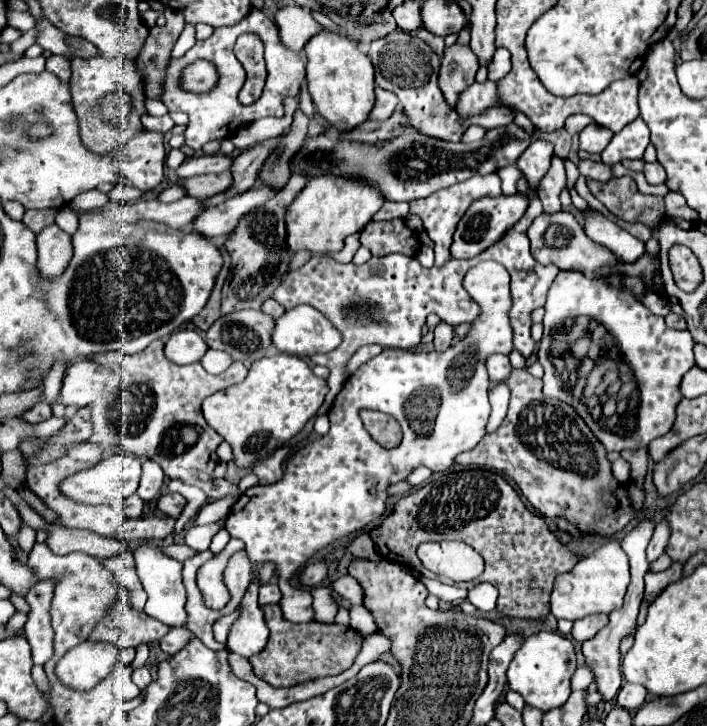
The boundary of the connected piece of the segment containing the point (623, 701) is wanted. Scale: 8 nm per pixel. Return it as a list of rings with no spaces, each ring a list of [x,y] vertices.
[[[624,682],[616,696],[616,704],[626,710],[638,710],[646,702],[646,694],[648,694],[648,690],[644,690],[644,686]]]

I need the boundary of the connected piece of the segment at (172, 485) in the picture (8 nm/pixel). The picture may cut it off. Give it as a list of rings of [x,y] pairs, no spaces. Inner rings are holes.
[[[172,480],[168,485],[168,489],[170,492],[179,491],[180,494],[185,496],[188,500],[182,514],[176,520],[174,533],[178,534],[182,532],[184,526],[196,516],[205,503],[207,496],[201,489],[186,485],[181,480]]]

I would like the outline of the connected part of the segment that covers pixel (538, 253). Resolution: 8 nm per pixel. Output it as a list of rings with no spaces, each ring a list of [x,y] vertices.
[[[562,210],[560,214],[540,214],[532,222],[532,226],[528,228],[528,238],[530,238],[530,252],[540,264],[554,264],[560,270],[578,270],[578,272],[586,274],[588,278],[600,278],[600,276],[618,274],[618,272],[624,276],[640,276],[648,290],[652,290],[652,292],[662,290],[652,284],[660,272],[660,258],[658,256],[652,256],[646,252],[632,264],[620,262],[608,248],[590,240],[584,234],[582,226],[576,222],[576,218],[566,210]]]

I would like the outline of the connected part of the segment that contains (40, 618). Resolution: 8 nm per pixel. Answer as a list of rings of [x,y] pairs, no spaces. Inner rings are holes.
[[[42,580],[32,584],[28,594],[24,596],[30,604],[28,622],[24,626],[24,636],[28,638],[32,646],[32,658],[34,664],[44,664],[52,658],[52,626],[50,626],[50,606],[56,580]]]

